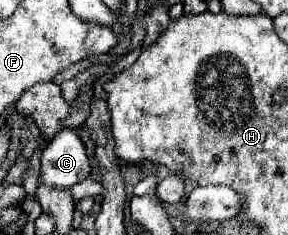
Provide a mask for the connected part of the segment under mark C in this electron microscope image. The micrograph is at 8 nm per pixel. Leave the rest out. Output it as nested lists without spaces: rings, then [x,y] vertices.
[[[63,128],[43,150],[41,182],[55,188],[71,188],[91,174],[87,148],[75,130]]]

